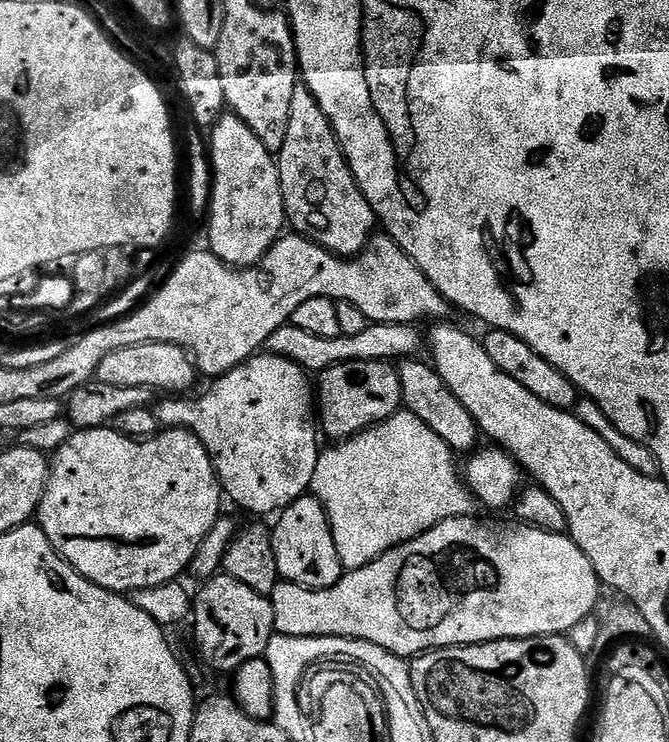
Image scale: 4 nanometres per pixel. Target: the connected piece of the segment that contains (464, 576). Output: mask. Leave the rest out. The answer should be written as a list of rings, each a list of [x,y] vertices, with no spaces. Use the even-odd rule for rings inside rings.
[[[475,515],[455,516],[438,522],[421,536],[392,548],[389,552],[381,554],[378,559],[362,566],[360,569],[345,571],[334,586],[314,590],[303,588],[297,584],[281,582],[271,594],[274,606],[274,622],[276,632],[281,636],[337,636],[343,640],[365,640],[374,646],[382,646],[382,650],[393,652],[396,657],[415,658],[421,652],[430,652],[434,648],[458,648],[466,644],[485,644],[491,640],[525,640],[528,636],[558,636],[567,634],[578,622],[587,616],[593,615],[597,610],[596,603],[600,600],[602,585],[597,576],[590,558],[586,558],[579,546],[572,541],[572,537],[558,532],[547,532],[541,528],[530,528],[527,524],[511,522],[512,524],[487,524],[484,520],[475,520]]]

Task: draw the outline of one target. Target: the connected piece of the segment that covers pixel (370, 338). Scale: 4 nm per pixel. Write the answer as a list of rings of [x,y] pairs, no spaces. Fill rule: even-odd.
[[[286,323],[274,334],[270,334],[266,345],[267,351],[282,358],[289,359],[308,374],[322,374],[327,368],[335,364],[345,364],[351,360],[358,362],[370,362],[382,360],[395,361],[397,358],[412,358],[422,348],[422,332],[416,324],[374,324],[369,323],[366,330],[349,336],[338,335],[333,340],[330,338],[318,338],[318,334],[310,334],[307,330],[298,330],[298,326]],[[396,356],[396,357],[395,357]]]

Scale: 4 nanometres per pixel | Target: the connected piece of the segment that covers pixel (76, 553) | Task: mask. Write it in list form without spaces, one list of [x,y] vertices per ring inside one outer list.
[[[115,427],[86,428],[73,431],[72,436],[61,446],[50,460],[50,475],[48,490],[40,500],[38,523],[46,538],[54,546],[56,553],[78,574],[85,576],[90,582],[102,586],[111,592],[131,594],[138,590],[146,590],[150,586],[162,586],[181,579],[180,575],[187,573],[192,567],[192,559],[198,550],[200,541],[206,533],[221,519],[220,498],[222,489],[216,476],[210,454],[202,441],[185,428],[166,428],[156,433],[150,440],[132,440],[123,436]]]

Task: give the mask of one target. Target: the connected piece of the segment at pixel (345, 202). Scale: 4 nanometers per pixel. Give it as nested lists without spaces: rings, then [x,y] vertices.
[[[302,82],[297,83],[294,98],[290,101],[286,142],[282,142],[278,163],[284,215],[291,231],[306,237],[307,240],[313,240],[315,244],[328,252],[333,252],[335,256],[345,258],[357,256],[377,231],[378,221],[370,202],[366,202],[366,194],[362,194],[358,182],[352,176],[348,160],[336,137],[336,131],[330,126],[322,106],[318,106],[318,98],[314,98],[314,94],[310,94],[310,90]]]

